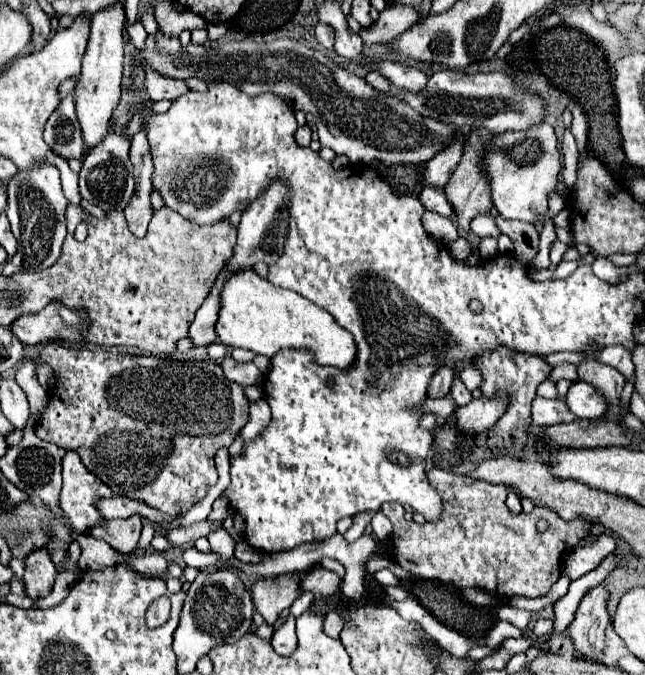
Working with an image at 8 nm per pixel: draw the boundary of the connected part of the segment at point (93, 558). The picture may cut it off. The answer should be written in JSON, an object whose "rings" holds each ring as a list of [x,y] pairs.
{"rings":[[[73,532],[73,538],[81,547],[78,566],[82,571],[101,570],[108,566],[115,566],[127,560],[128,554],[116,552],[104,540],[98,540],[91,535]]]}

